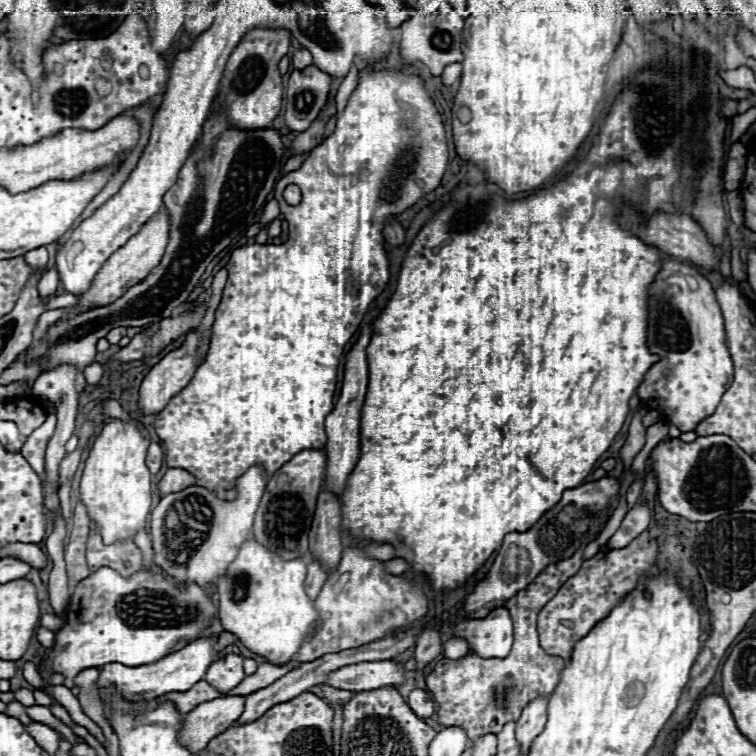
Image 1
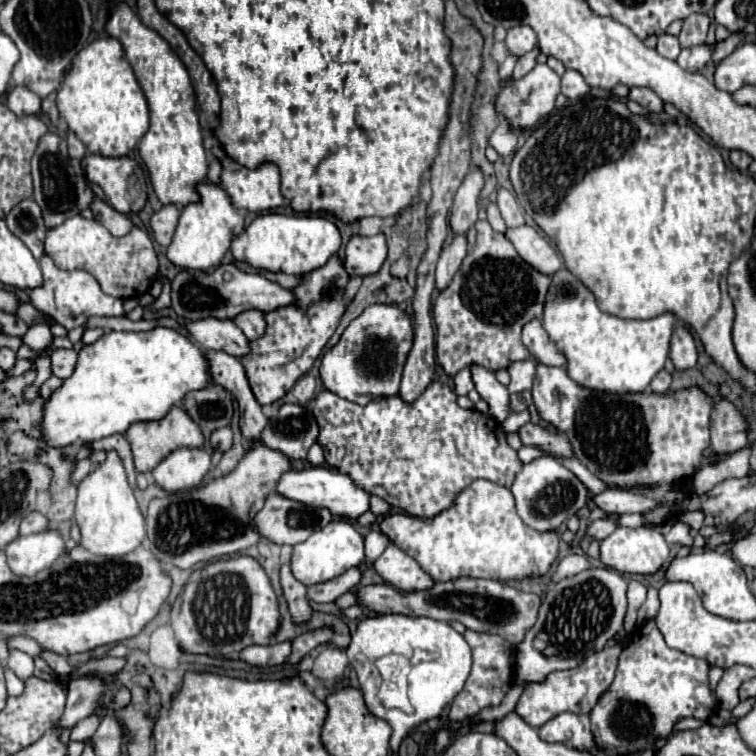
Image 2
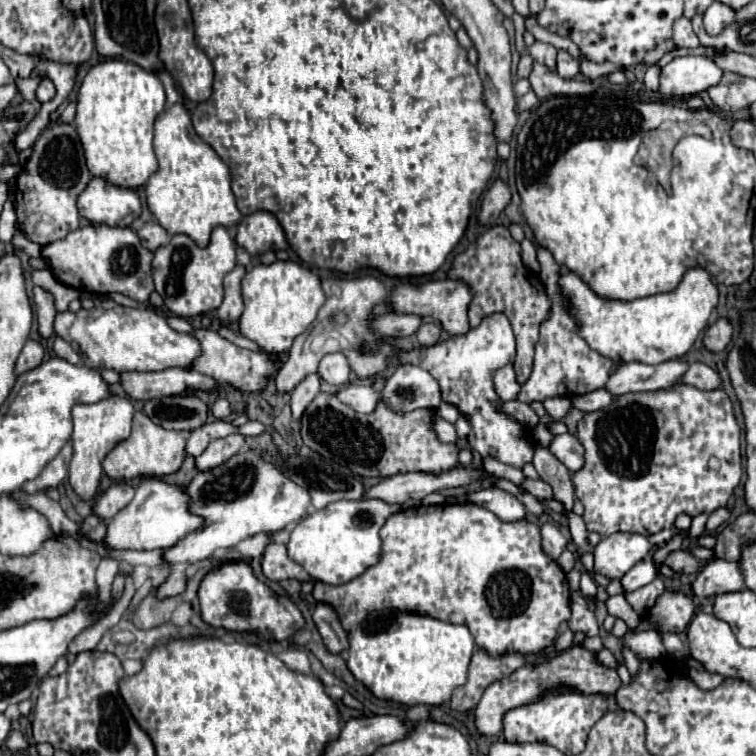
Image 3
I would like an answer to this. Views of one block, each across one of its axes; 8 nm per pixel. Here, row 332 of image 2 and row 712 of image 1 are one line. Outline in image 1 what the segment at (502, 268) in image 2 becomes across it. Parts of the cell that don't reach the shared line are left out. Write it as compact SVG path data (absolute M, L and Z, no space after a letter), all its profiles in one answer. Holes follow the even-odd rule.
M584 546L572 558L550 564L534 578L532 586L528 584L524 590L520 590L514 598L506 602L506 608L510 610L514 622L514 646L508 658L486 660L476 656L474 652L468 652L460 660L442 658L436 668L426 676L426 686L432 692L434 702L438 704L438 722L442 726L462 726L470 740L478 740L478 736L486 734L498 734L506 722L518 720L520 712L530 700L554 692L566 662L558 656L546 654L540 648L536 616L546 606L546 602L554 598L558 588L570 576L574 576L574 572L578 572L578 568L582 566L582 552Z

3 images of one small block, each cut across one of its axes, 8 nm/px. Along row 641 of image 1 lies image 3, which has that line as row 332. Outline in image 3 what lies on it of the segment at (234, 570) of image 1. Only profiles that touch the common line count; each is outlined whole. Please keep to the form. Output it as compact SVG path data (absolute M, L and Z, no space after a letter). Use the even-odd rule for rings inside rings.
M274 262L270 266L258 264L242 278L242 300L244 312L238 320L238 328L242 336L256 342L266 354L282 354L288 352L294 338L306 332L320 306L324 304L324 292L320 288L320 278L302 268L296 262Z

